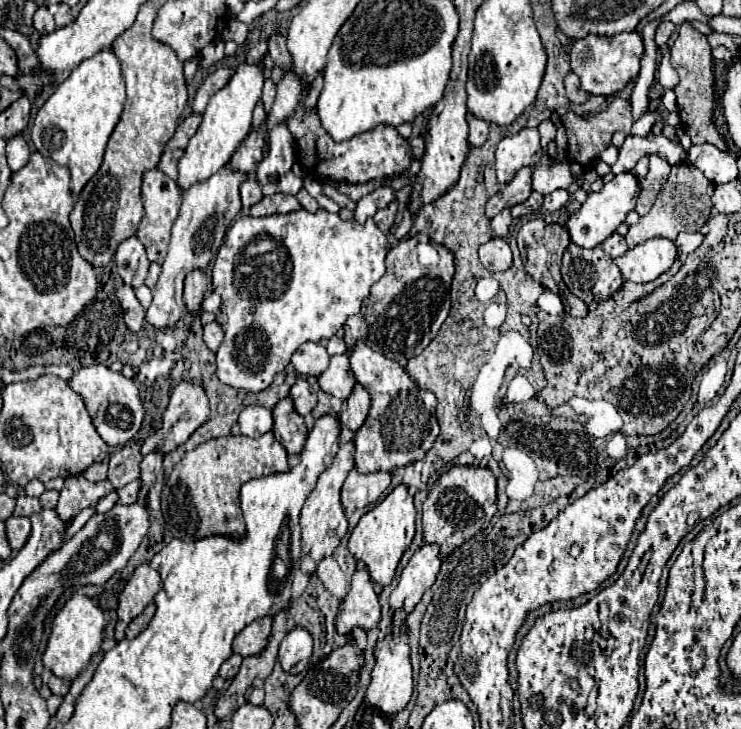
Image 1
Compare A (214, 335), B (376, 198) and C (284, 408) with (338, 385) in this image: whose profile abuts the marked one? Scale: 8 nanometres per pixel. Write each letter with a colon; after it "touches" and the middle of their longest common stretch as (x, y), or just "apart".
A: apart
B: apart
C: apart

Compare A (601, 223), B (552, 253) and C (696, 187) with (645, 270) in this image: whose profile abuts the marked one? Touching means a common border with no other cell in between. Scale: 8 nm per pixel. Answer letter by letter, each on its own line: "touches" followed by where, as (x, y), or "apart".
A: apart
B: apart
C: touches (650, 239)

